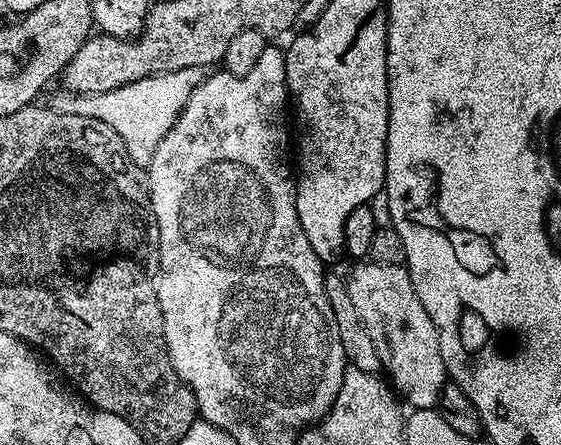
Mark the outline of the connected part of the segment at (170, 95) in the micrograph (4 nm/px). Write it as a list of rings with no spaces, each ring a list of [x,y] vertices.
[[[201,67],[182,68],[178,72],[156,74],[153,78],[128,82],[122,88],[114,88],[105,94],[60,92],[54,106],[63,114],[81,114],[110,124],[110,128],[114,128],[114,132],[122,136],[126,152],[132,157],[133,162],[141,168],[146,168],[154,156],[154,148],[158,148],[162,136],[170,132],[186,100],[201,80]]]

